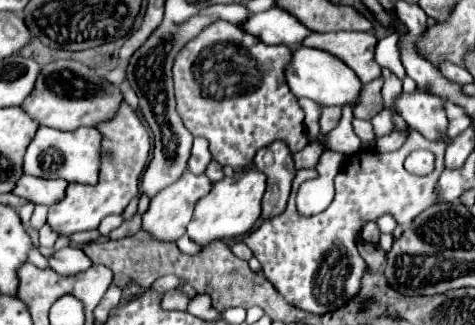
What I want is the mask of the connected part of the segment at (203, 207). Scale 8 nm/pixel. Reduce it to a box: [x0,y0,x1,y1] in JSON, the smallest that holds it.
[188,166,266,246]

